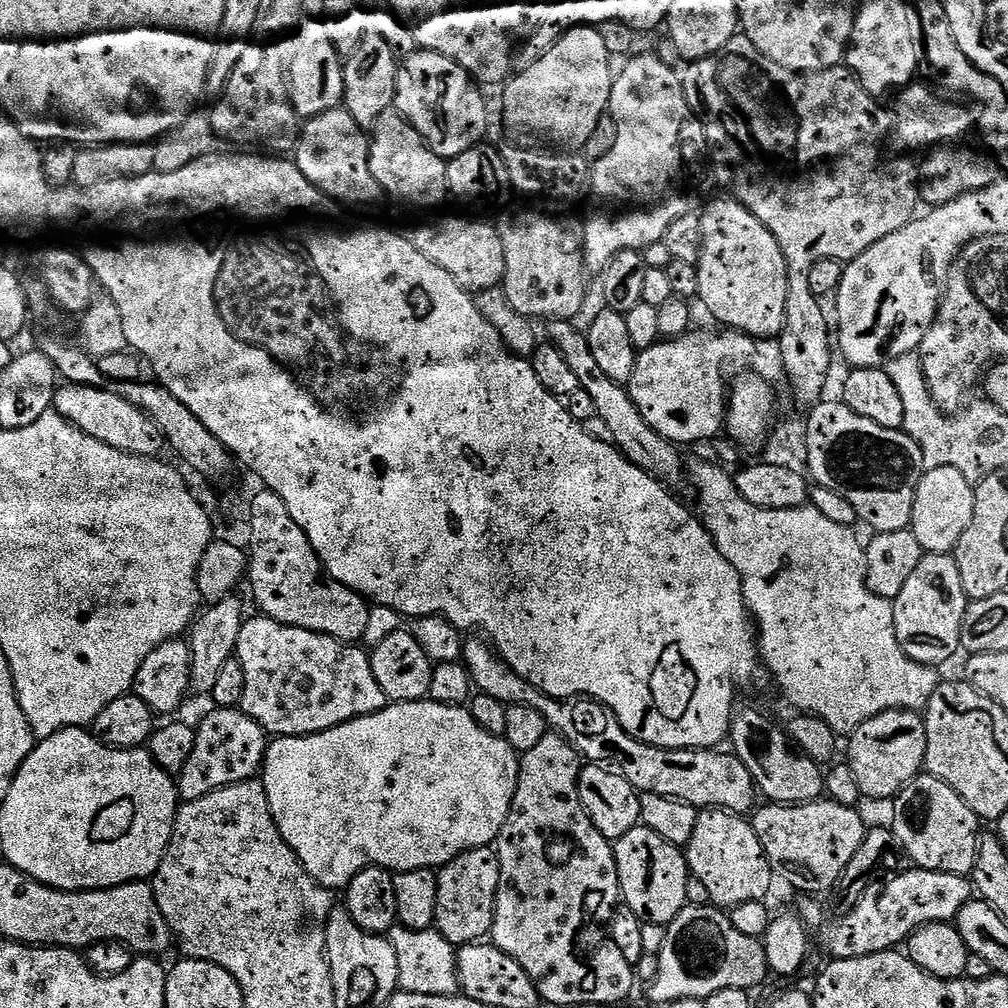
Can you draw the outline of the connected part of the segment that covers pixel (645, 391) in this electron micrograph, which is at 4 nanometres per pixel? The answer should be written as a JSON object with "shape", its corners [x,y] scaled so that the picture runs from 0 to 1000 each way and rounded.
{"shape":[[[688,327],[668,337],[656,336],[655,340],[645,343],[645,347],[632,352],[629,371],[621,382],[623,390],[629,403],[633,403],[633,411],[637,411],[637,415],[641,415],[641,419],[645,419],[645,423],[666,440],[680,442],[711,436],[720,425],[720,390],[724,385],[722,373],[730,375],[745,366],[742,364],[750,353],[751,338],[737,329],[710,328],[714,329]]]}

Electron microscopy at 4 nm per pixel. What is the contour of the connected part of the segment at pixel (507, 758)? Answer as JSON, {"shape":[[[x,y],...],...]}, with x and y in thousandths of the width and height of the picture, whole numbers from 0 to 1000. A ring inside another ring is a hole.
{"shape":[[[428,692],[402,698],[386,697],[385,701],[377,706],[348,714],[339,720],[311,730],[275,730],[267,737],[260,763],[260,777],[264,784],[264,792],[268,796],[268,808],[280,831],[284,831],[288,843],[292,843],[308,871],[313,873],[316,880],[326,883],[344,882],[346,875],[364,861],[384,861],[390,867],[420,861],[436,863],[460,845],[491,838],[498,819],[502,819],[502,812],[506,808],[506,800],[510,796],[515,775],[516,750],[504,739],[499,730],[491,730],[478,724],[478,720],[470,716],[463,701],[455,698],[436,698]]]}

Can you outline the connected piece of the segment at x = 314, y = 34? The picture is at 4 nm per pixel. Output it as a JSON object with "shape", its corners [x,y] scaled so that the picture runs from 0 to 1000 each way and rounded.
{"shape":[[[303,19],[297,25],[294,36],[294,53],[288,56],[288,66],[285,68],[286,85],[290,104],[299,120],[311,119],[323,109],[338,106],[341,101],[341,64],[342,61],[331,50],[331,42],[323,31],[320,19]]]}

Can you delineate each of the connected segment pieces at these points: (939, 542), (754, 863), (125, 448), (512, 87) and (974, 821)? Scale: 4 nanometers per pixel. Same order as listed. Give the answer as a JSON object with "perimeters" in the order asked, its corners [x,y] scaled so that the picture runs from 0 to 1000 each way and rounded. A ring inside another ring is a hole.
{"perimeters":[[[[946,462],[921,464],[911,480],[911,490],[907,492],[907,510],[903,527],[911,534],[918,549],[939,552],[947,549],[954,530],[964,520],[968,502],[968,486],[965,477],[958,474]]],[[[713,804],[694,806],[692,819],[681,839],[683,864],[704,883],[706,897],[715,903],[736,899],[736,895],[758,893],[766,881],[768,866],[762,858],[756,835],[737,809]]],[[[64,380],[56,386],[54,408],[62,411],[62,415],[65,415],[65,419],[77,427],[89,431],[89,435],[97,435],[97,438],[105,438],[105,442],[113,442],[113,446],[152,454],[158,453],[159,447],[164,447],[163,432],[146,410],[130,402],[125,395],[119,395],[104,386]]],[[[594,27],[566,28],[530,65],[513,70],[499,84],[500,127],[512,141],[527,141],[544,149],[575,149],[603,110],[607,78],[605,58]]],[[[911,769],[889,787],[885,800],[883,822],[908,860],[963,870],[970,855],[974,814],[941,778],[930,770]]]]}

